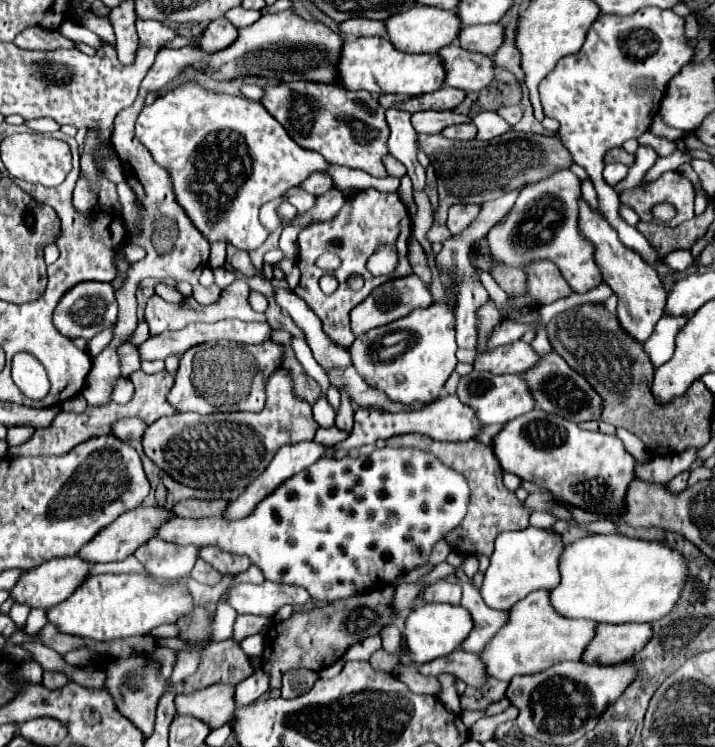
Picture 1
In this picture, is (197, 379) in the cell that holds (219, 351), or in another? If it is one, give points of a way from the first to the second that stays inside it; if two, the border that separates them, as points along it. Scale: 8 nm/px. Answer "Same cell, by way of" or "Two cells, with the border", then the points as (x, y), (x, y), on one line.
Same cell, by way of (205, 373)

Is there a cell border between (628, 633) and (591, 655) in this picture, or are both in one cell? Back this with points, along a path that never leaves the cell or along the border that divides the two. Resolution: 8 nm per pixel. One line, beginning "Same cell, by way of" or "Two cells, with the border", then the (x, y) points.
Same cell, by way of (615, 642)

